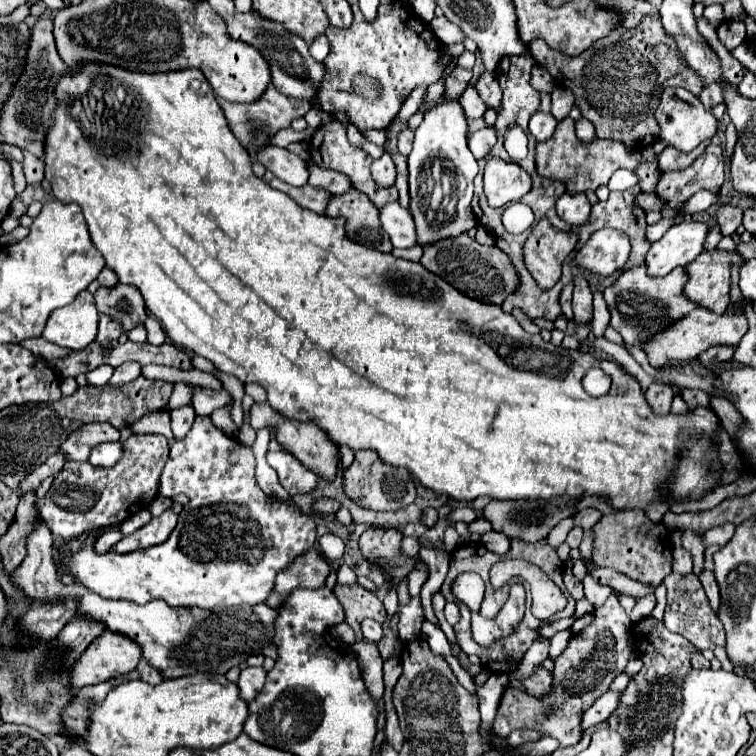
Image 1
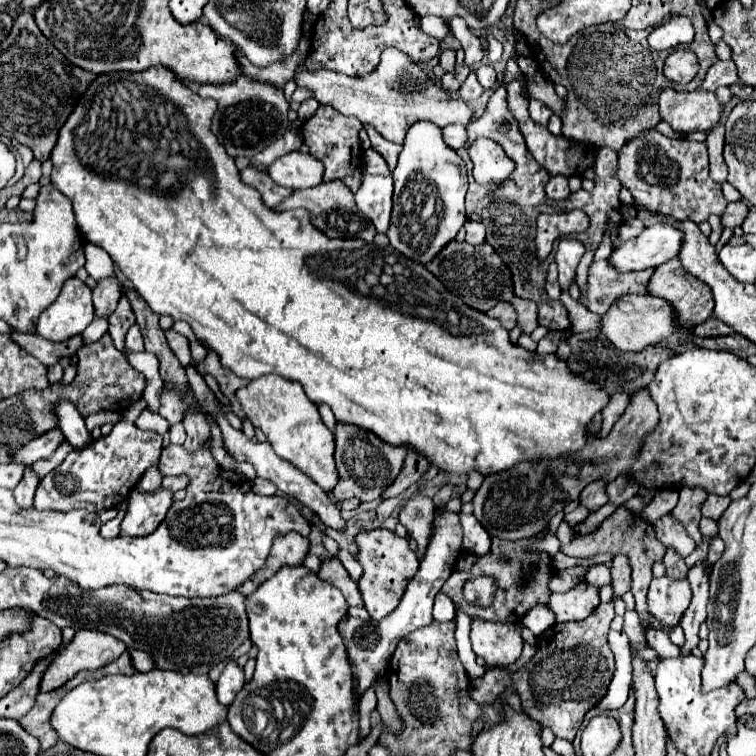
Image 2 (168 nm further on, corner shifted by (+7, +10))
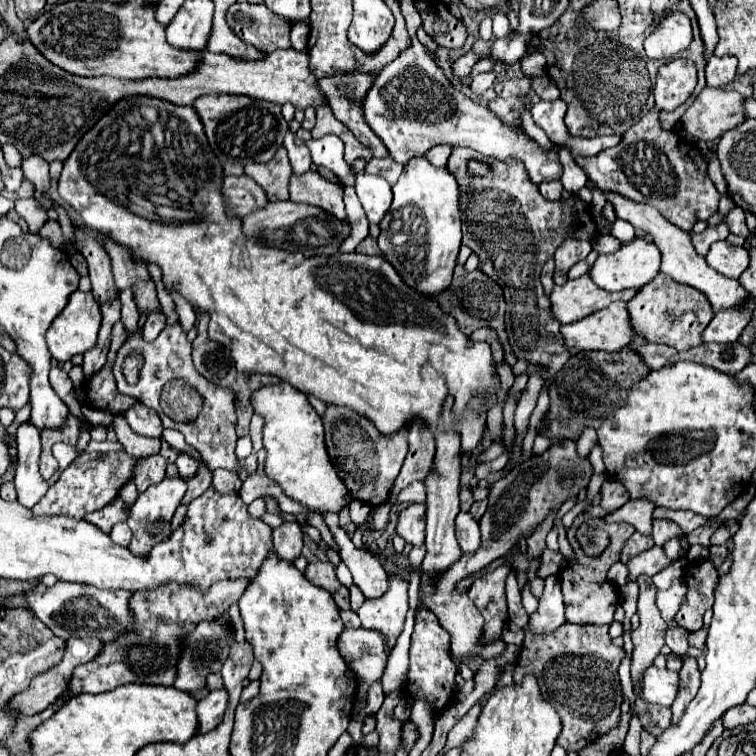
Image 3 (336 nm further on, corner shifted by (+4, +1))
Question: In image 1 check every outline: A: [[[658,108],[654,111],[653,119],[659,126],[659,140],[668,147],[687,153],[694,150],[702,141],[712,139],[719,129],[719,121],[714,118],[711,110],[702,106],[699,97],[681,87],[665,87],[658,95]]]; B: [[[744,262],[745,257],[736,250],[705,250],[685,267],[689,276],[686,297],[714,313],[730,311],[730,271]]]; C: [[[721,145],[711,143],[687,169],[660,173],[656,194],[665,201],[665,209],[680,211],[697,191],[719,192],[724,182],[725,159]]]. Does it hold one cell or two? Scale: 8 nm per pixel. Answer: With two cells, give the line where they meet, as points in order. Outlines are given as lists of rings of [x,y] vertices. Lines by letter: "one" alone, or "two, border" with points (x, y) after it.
A: one
B: one
C: one

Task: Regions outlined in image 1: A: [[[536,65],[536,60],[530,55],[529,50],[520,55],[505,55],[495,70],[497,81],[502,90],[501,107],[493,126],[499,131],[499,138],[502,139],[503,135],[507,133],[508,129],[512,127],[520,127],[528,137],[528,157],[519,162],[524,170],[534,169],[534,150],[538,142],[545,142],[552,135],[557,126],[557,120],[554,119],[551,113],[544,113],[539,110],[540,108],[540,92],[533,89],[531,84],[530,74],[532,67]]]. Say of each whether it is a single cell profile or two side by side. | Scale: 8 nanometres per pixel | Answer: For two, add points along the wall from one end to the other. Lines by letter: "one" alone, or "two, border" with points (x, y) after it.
A: two, border (539, 110), (536, 110), (528, 121), (529, 132), (538, 141)

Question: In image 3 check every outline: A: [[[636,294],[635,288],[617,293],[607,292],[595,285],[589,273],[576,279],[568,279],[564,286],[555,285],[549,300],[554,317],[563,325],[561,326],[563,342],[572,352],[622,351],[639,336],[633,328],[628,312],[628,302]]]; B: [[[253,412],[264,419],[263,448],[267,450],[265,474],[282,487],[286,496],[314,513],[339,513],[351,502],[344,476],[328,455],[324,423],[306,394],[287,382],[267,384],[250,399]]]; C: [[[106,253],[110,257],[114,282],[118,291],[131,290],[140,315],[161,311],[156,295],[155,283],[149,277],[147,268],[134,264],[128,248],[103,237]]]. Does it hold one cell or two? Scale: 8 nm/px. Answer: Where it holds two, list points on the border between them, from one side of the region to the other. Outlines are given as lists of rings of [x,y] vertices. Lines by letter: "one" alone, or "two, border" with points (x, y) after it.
A: two, border (627, 303), (621, 299), (614, 300), (606, 307), (563, 325)
B: one
C: one

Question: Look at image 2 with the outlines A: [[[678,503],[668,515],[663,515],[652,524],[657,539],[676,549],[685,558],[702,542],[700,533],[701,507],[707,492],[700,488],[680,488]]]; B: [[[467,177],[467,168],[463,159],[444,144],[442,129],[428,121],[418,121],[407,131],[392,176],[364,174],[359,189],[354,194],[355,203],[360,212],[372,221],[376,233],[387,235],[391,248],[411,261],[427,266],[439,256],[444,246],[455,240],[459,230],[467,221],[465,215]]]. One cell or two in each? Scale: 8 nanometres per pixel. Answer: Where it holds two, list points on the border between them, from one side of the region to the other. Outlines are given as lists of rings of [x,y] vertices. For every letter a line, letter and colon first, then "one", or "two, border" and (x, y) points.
A: two, border (670, 513), (681, 523), (696, 544)
B: two, border (392, 176), (392, 204), (388, 225), (384, 233)

